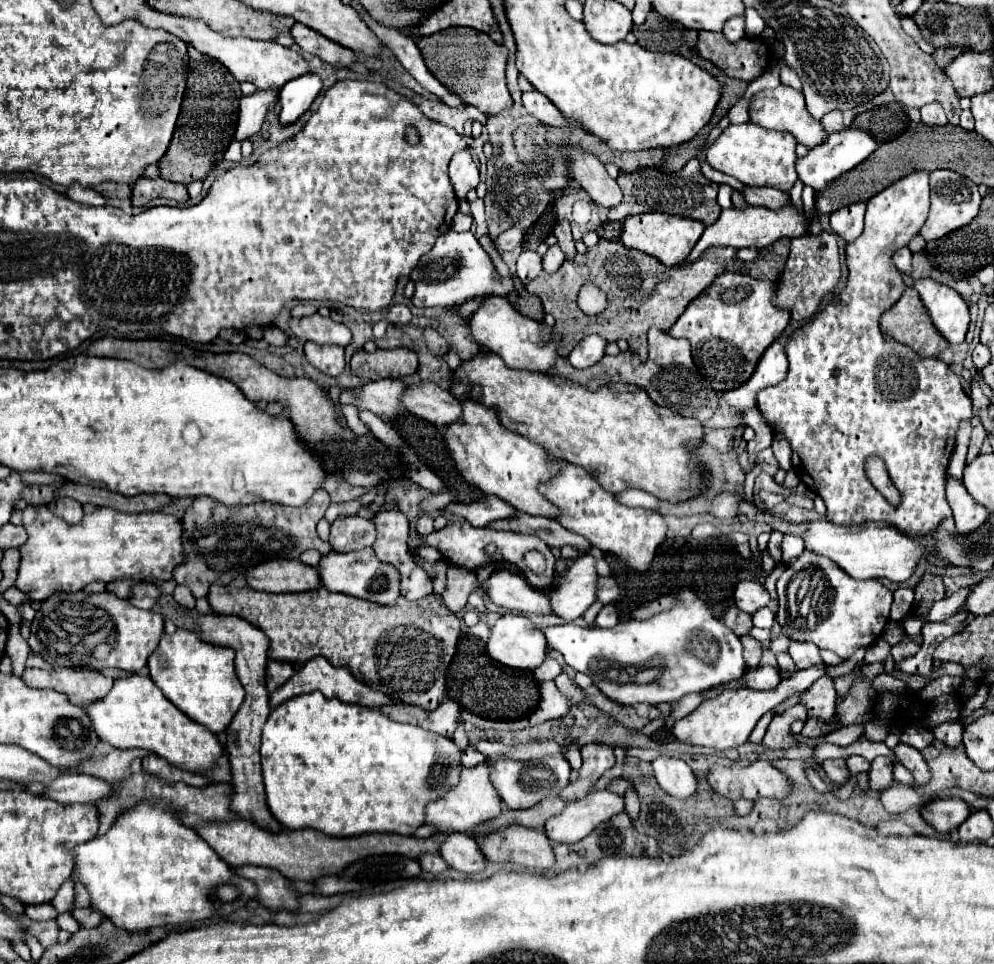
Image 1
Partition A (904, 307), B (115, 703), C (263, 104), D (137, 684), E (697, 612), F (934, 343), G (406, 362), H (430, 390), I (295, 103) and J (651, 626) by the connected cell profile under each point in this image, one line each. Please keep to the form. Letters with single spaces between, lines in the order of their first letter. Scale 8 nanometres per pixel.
A F
B D
C
E J
G
H
I

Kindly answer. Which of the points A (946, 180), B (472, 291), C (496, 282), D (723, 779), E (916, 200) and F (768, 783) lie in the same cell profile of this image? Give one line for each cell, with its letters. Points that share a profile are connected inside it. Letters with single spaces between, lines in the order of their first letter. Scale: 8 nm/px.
A
B C
D F
E

